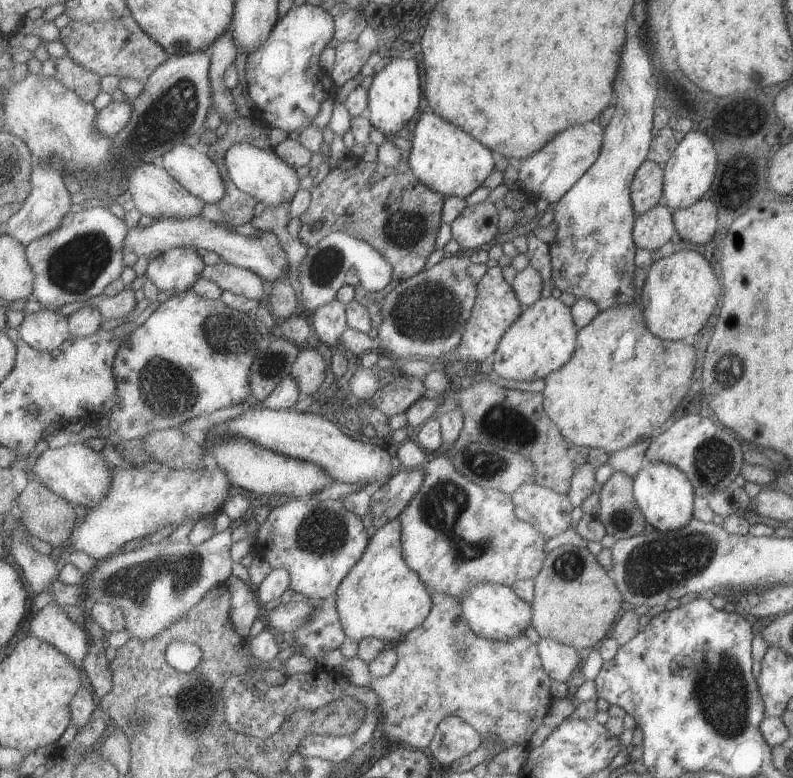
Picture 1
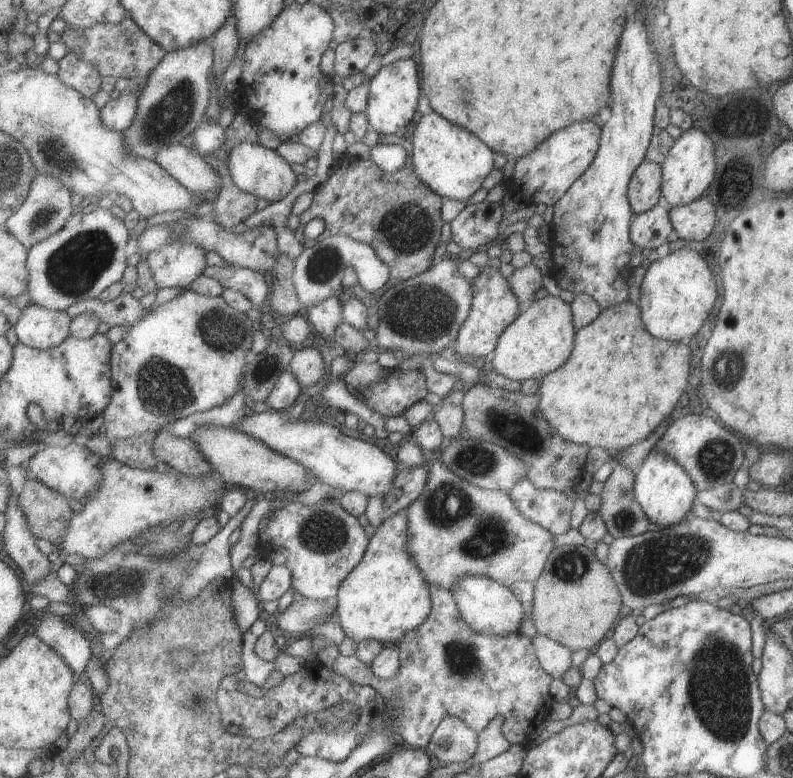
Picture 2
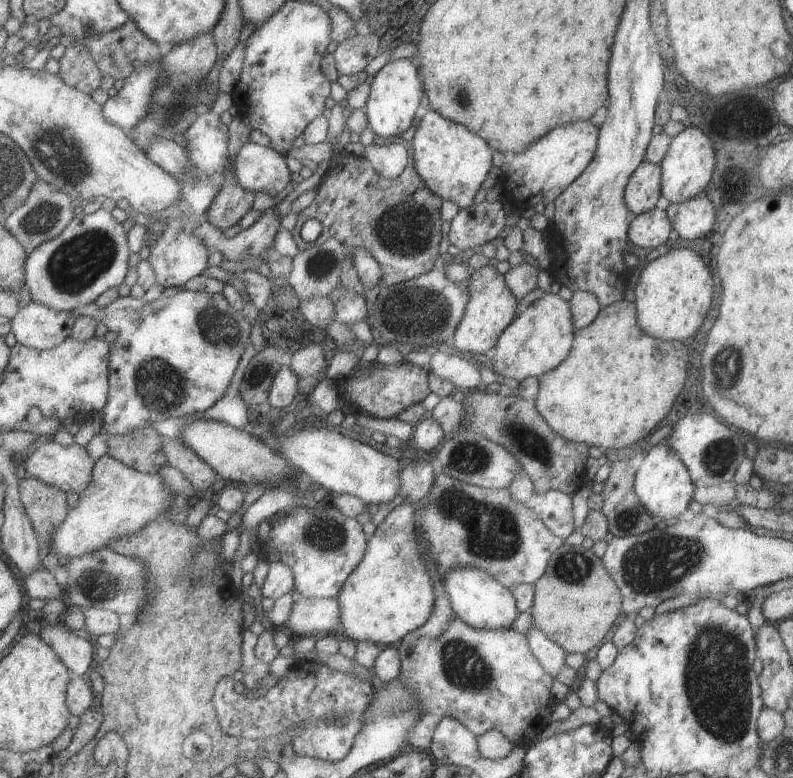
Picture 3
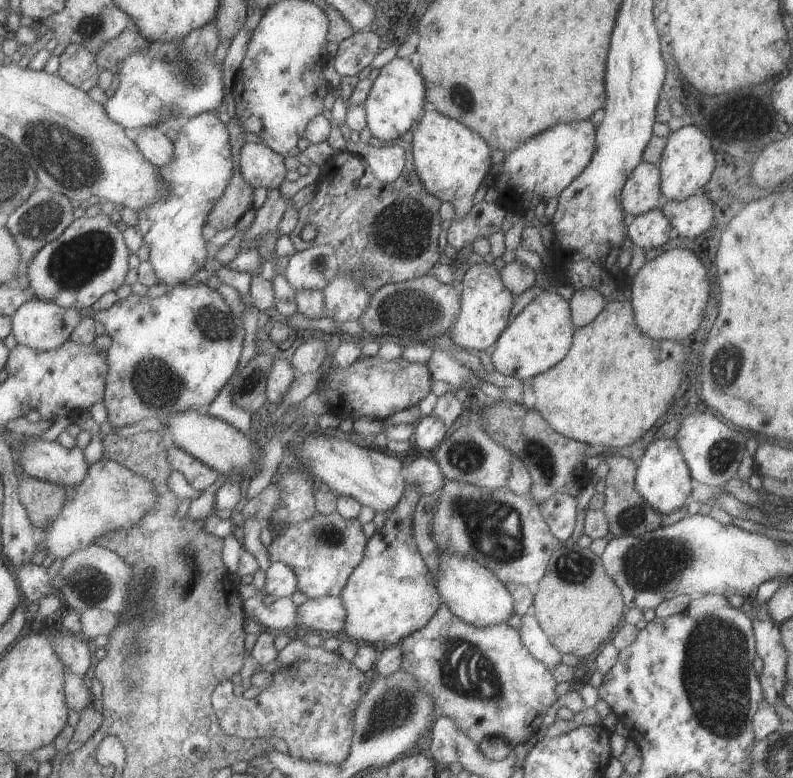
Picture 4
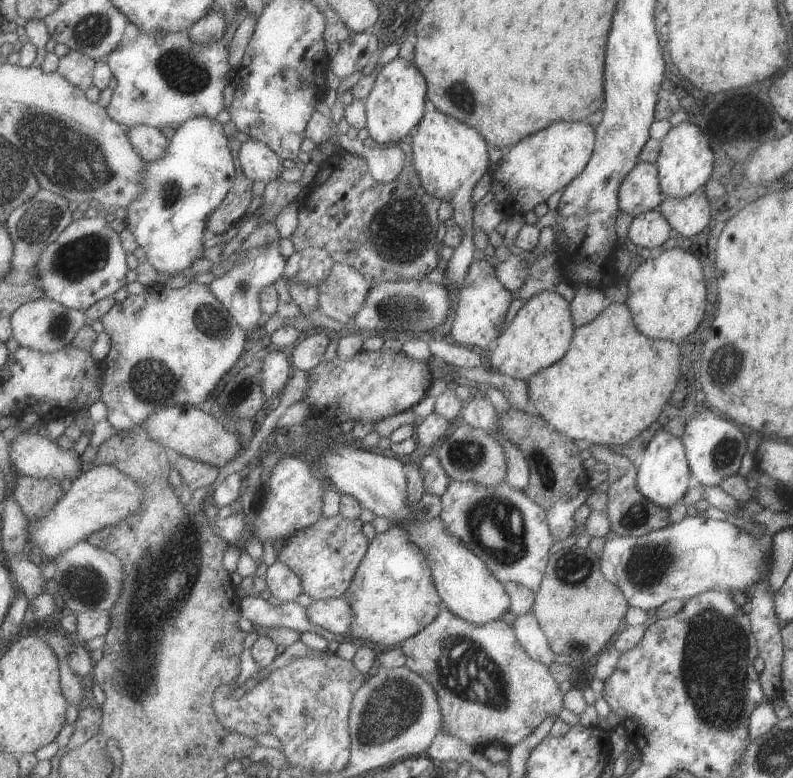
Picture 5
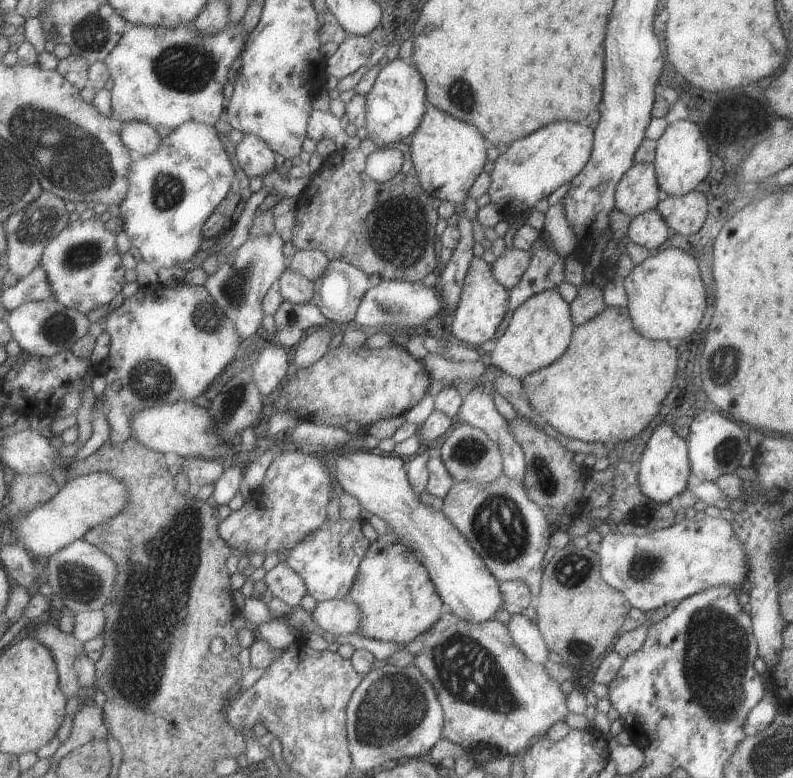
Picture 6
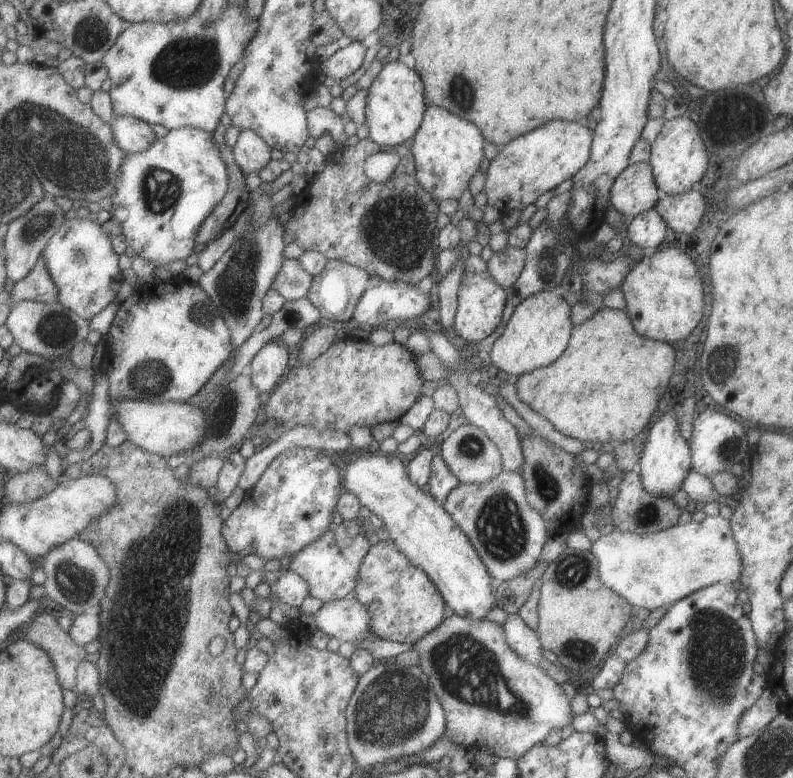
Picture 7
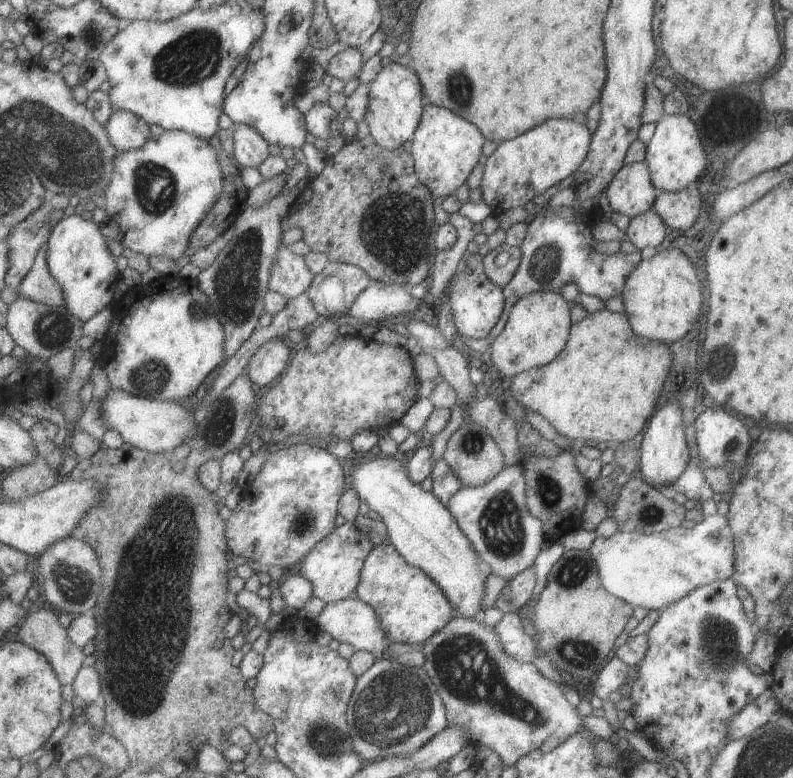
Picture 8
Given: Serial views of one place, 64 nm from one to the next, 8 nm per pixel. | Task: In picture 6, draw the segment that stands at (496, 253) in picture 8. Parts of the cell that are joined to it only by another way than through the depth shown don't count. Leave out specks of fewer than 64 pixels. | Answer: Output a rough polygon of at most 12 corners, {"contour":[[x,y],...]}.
{"contour":[[513,248],[493,262],[509,290],[523,280],[533,252]]}

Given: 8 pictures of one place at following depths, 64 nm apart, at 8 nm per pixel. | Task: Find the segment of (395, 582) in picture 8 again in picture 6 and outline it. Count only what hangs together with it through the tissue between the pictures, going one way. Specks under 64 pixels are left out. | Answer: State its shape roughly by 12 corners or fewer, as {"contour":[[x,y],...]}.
{"contour":[[393,530],[371,543],[346,599],[357,633],[404,646],[446,611]]}

